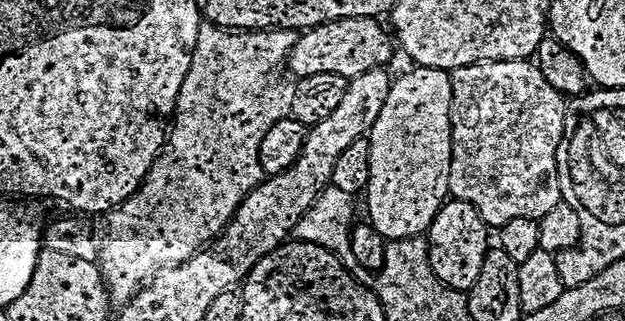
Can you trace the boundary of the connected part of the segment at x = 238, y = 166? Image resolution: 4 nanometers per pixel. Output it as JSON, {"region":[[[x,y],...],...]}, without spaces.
{"region":[[[207,21],[200,22],[198,25],[198,37],[194,41],[194,49],[192,50],[190,69],[182,81],[182,89],[176,98],[176,109],[172,112],[170,126],[166,132],[164,145],[160,148],[160,154],[150,165],[150,169],[146,173],[146,177],[139,189],[130,197],[126,197],[126,201],[122,201],[112,208],[106,215],[108,224],[104,227],[104,239],[102,235],[98,243],[98,264],[101,277],[108,288],[108,296],[113,304],[123,305],[127,303],[157,271],[163,271],[166,267],[176,267],[182,261],[189,259],[194,252],[201,251],[201,249],[207,247],[216,236],[224,232],[224,226],[232,220],[232,214],[236,212],[242,200],[266,177],[262,165],[258,161],[258,145],[262,145],[262,137],[266,137],[266,129],[270,129],[270,125],[274,125],[279,119],[289,118],[292,109],[293,84],[291,82],[284,83],[283,77],[280,76],[280,70],[282,72],[285,70],[288,55],[296,43],[297,36],[297,32],[292,29],[242,31],[220,27],[216,23]]]}

